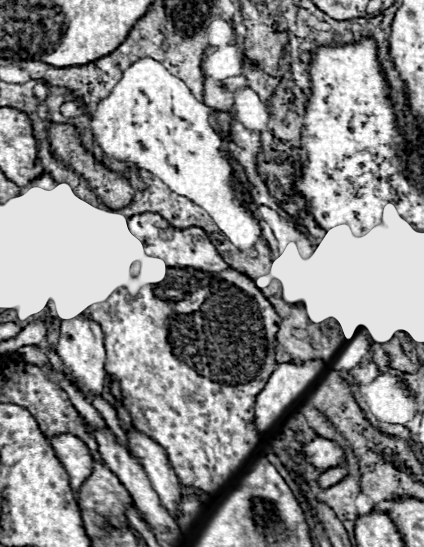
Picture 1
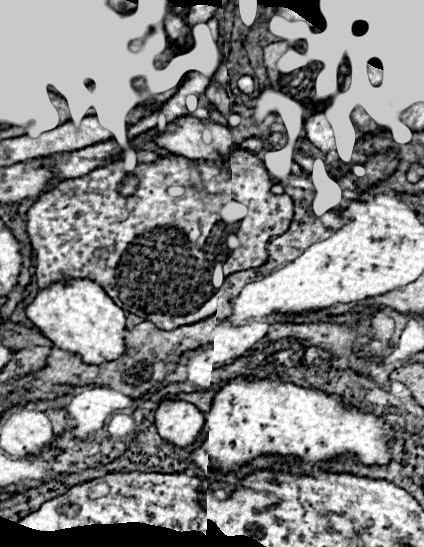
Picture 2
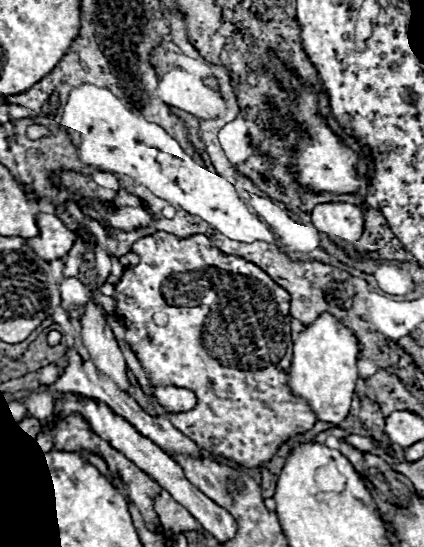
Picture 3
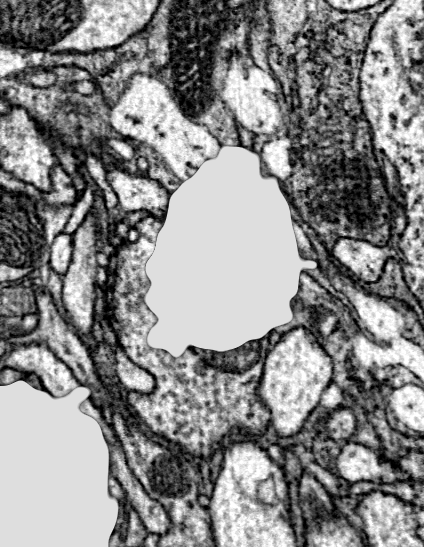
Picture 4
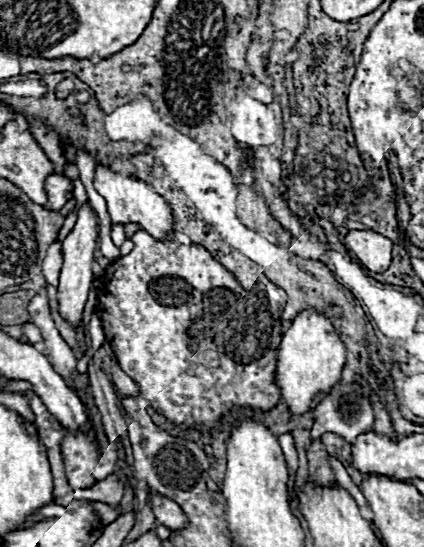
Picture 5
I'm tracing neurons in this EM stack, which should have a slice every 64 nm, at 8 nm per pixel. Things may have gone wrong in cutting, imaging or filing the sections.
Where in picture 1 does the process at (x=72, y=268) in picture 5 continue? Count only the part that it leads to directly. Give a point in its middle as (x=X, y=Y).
(x=81, y=350)

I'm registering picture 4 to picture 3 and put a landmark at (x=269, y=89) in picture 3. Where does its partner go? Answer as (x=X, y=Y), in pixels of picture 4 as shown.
(x=322, y=115)

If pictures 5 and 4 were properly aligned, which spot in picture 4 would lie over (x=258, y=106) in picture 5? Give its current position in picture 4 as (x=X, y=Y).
(x=266, y=97)

